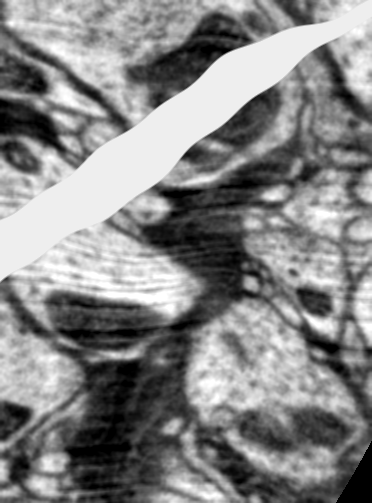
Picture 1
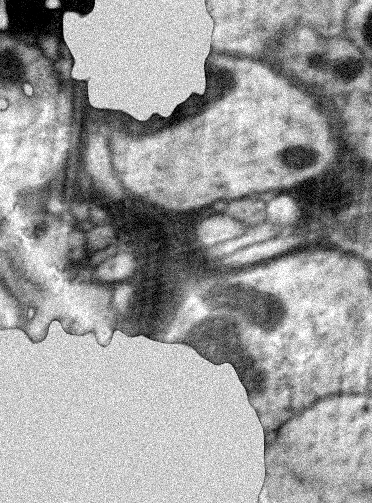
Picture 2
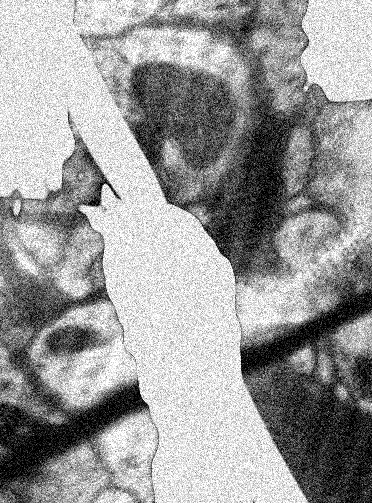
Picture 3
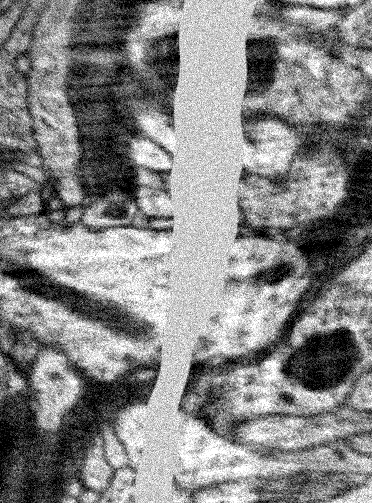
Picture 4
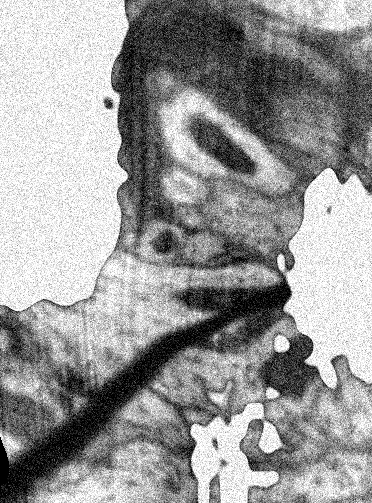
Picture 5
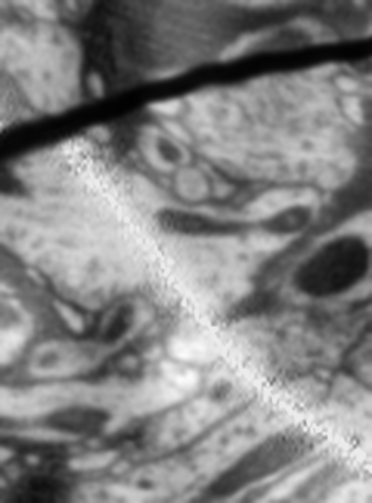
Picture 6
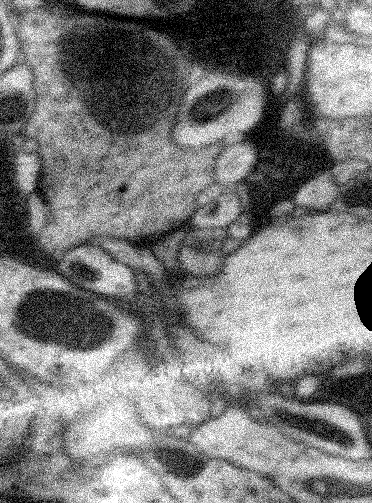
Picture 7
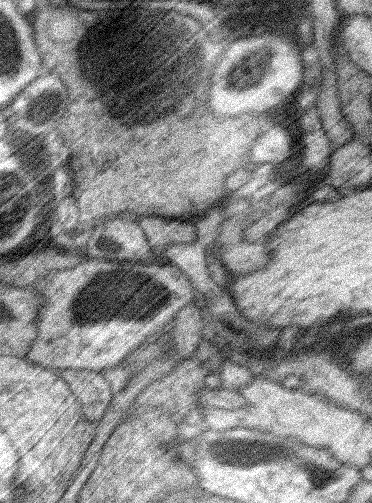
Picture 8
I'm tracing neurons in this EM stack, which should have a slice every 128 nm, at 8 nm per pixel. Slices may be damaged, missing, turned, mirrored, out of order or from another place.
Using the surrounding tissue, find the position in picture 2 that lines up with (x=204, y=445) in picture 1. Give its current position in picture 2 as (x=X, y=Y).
(x=28, y=26)

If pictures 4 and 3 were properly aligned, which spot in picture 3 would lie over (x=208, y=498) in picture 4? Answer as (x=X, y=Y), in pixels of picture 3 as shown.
(x=139, y=467)

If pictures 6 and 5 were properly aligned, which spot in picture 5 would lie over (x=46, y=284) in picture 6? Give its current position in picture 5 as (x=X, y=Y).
(x=53, y=374)

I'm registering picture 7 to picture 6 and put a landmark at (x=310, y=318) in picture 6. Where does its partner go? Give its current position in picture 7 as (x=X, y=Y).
(x=60, y=369)

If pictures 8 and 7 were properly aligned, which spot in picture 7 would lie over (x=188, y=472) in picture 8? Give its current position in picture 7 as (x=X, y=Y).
(x=155, y=486)

